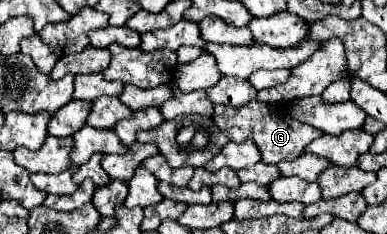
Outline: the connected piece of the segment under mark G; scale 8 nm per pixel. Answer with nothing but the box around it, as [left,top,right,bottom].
[212,101,322,165]

